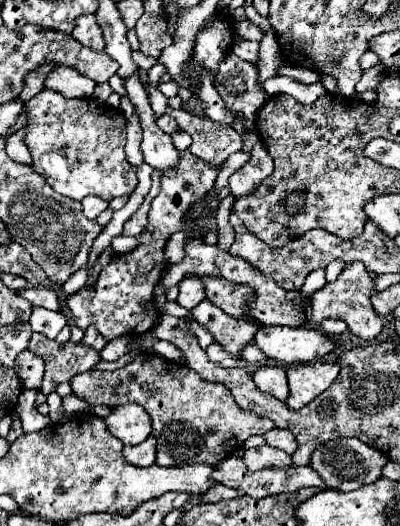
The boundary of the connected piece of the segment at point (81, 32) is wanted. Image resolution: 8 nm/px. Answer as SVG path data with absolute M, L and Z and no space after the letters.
M78 16L72 36L80 44L84 44L92 50L104 50L104 36L102 36L102 30L98 28L94 16Z

